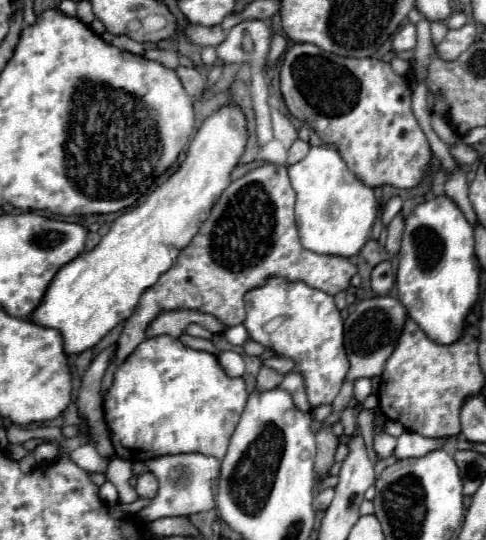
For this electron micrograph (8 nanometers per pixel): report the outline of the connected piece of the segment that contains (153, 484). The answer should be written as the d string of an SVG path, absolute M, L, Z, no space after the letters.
M141 471L137 475L137 487L135 489L137 489L139 497L153 499L157 493L157 477L151 471Z

